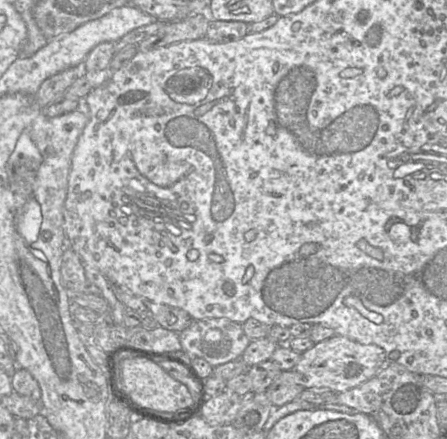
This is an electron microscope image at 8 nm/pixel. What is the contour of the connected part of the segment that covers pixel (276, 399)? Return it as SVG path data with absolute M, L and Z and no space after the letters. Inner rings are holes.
M294 369L281 370L264 391L274 407L295 400L304 390L304 377Z

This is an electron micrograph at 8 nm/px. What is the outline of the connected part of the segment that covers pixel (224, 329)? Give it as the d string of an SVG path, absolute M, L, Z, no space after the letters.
M206 318L194 320L178 333L181 350L193 357L205 359L212 367L239 359L251 342L245 334L242 324L227 318Z

